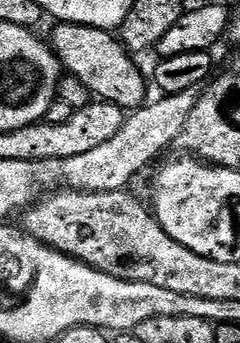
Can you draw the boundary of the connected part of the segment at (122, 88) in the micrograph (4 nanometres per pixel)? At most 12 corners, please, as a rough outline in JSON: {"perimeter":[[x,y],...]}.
{"perimeter":[[57,23],[50,43],[93,97],[144,107],[148,84],[109,29]]}

